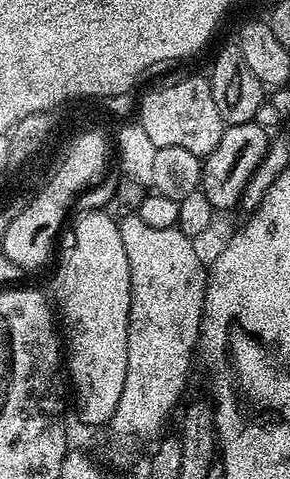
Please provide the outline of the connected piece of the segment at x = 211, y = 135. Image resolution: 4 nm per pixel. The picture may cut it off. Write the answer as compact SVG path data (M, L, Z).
M197 75L147 92L141 99L139 122L157 148L175 145L202 157L212 153L215 145L219 145L219 137L223 137L227 126L219 113L219 105L215 105L212 82Z

